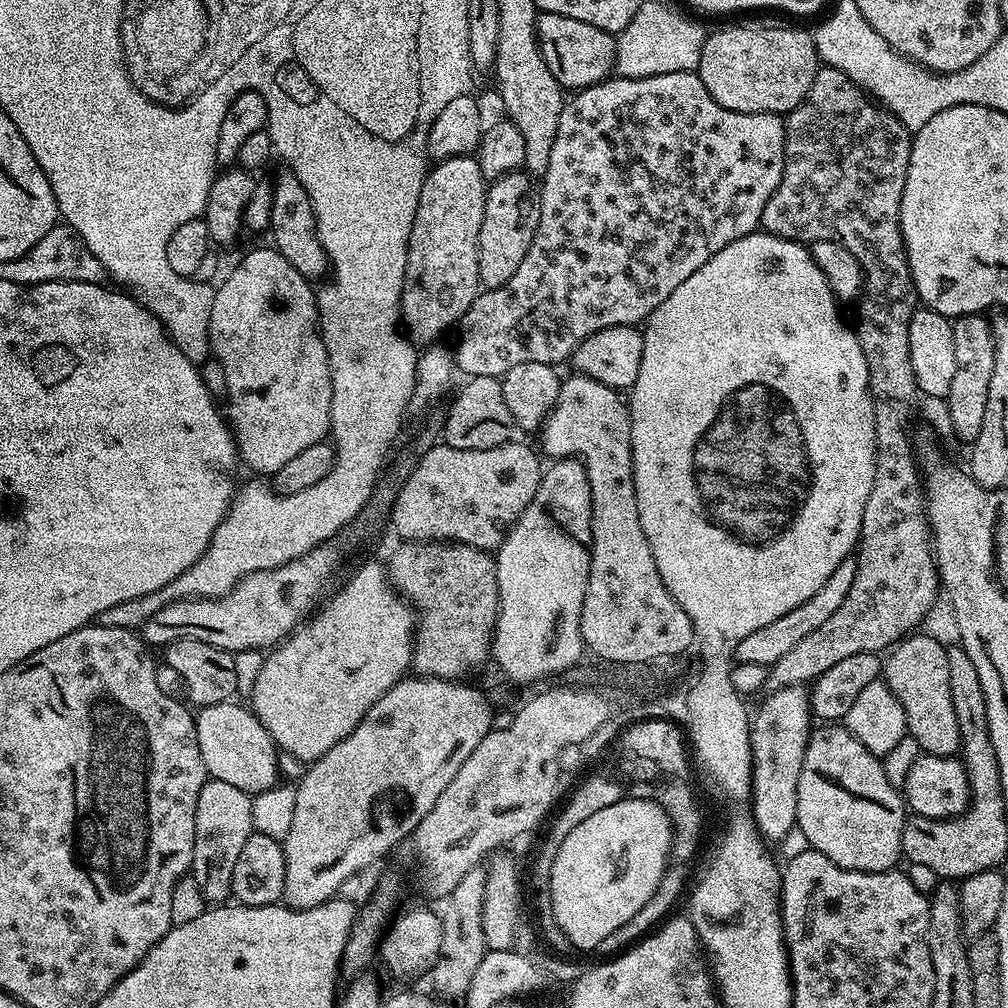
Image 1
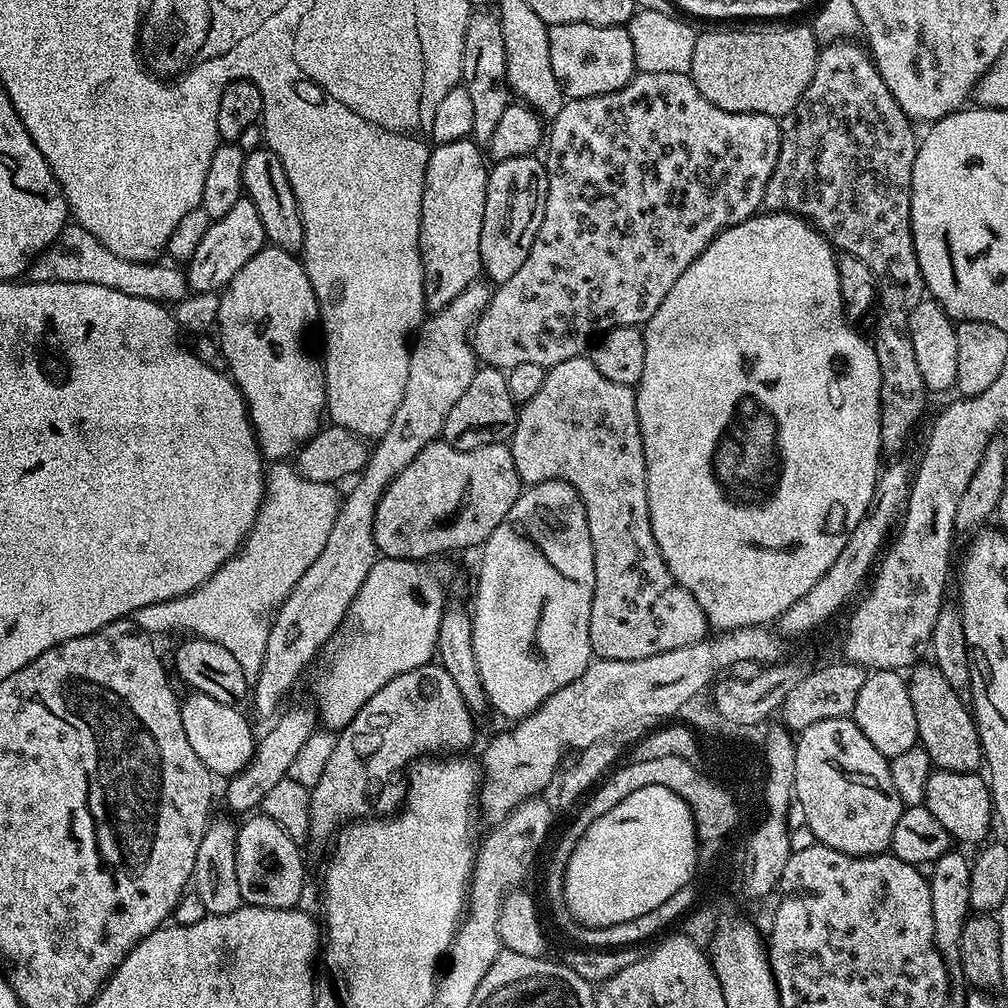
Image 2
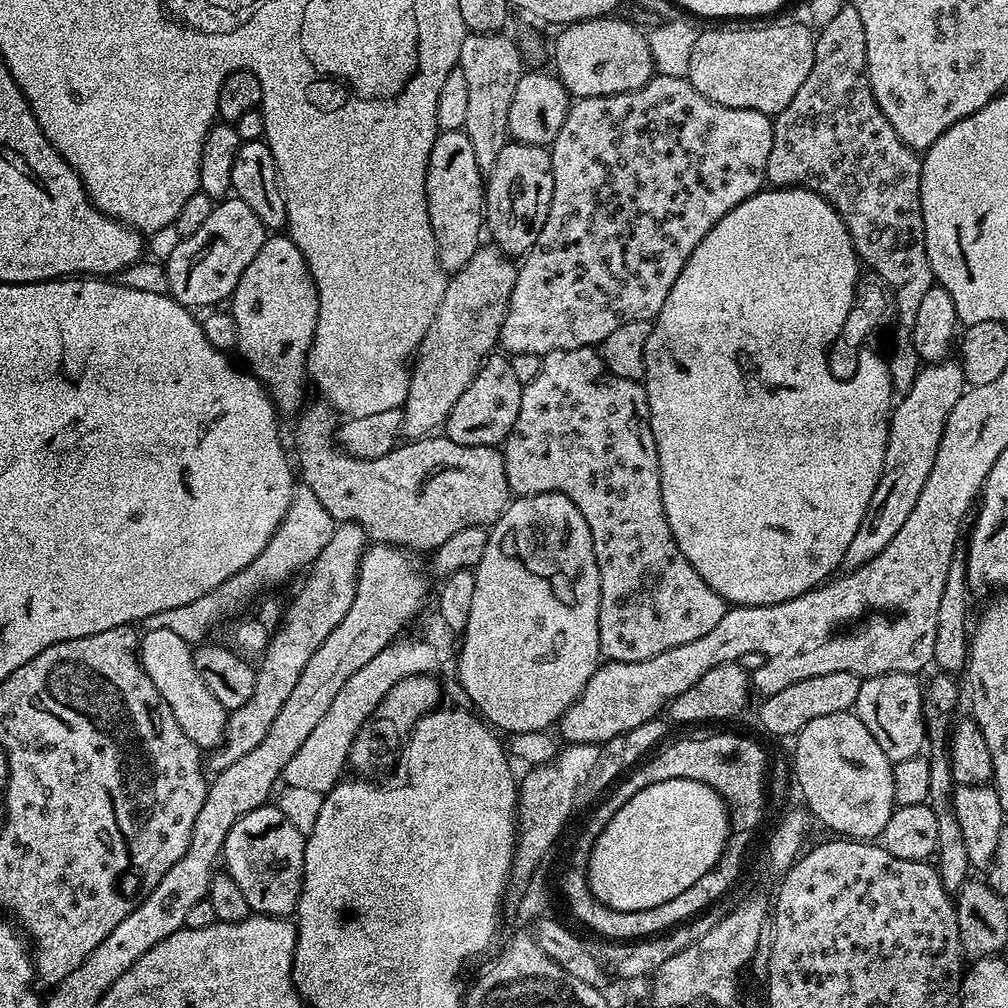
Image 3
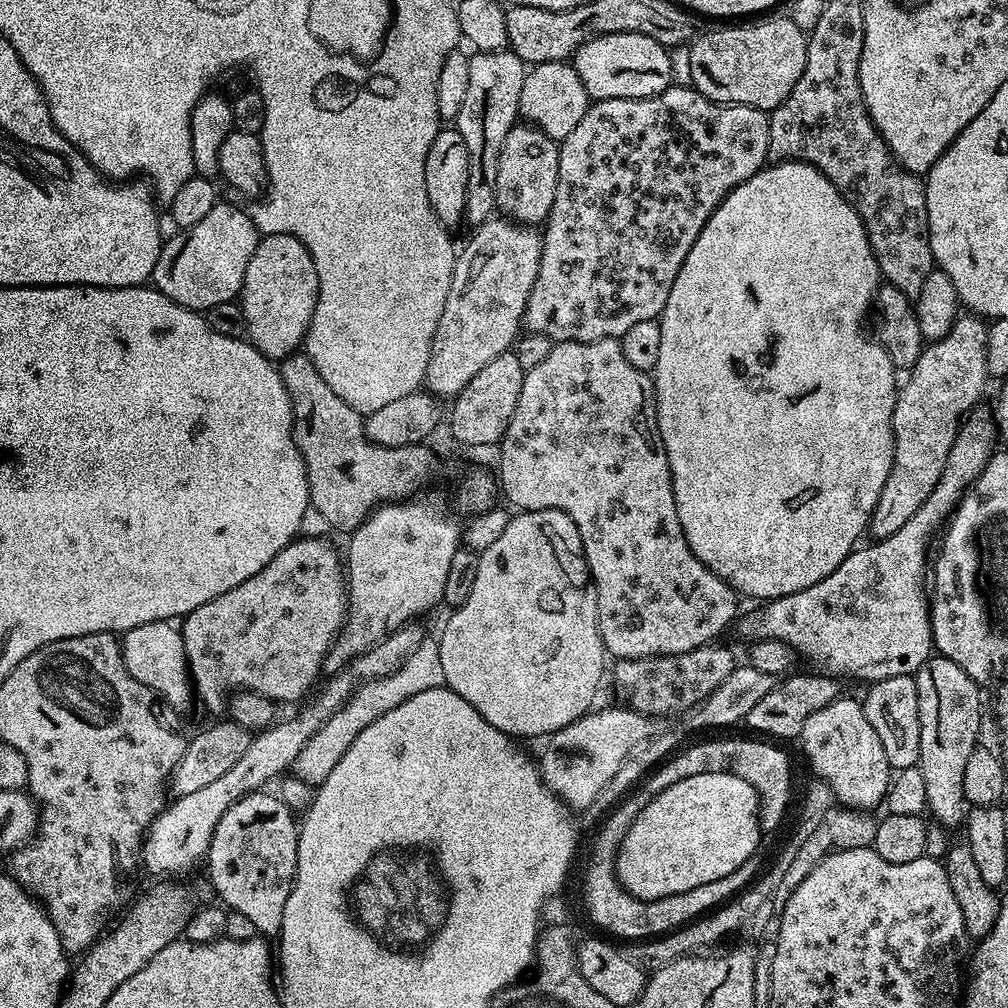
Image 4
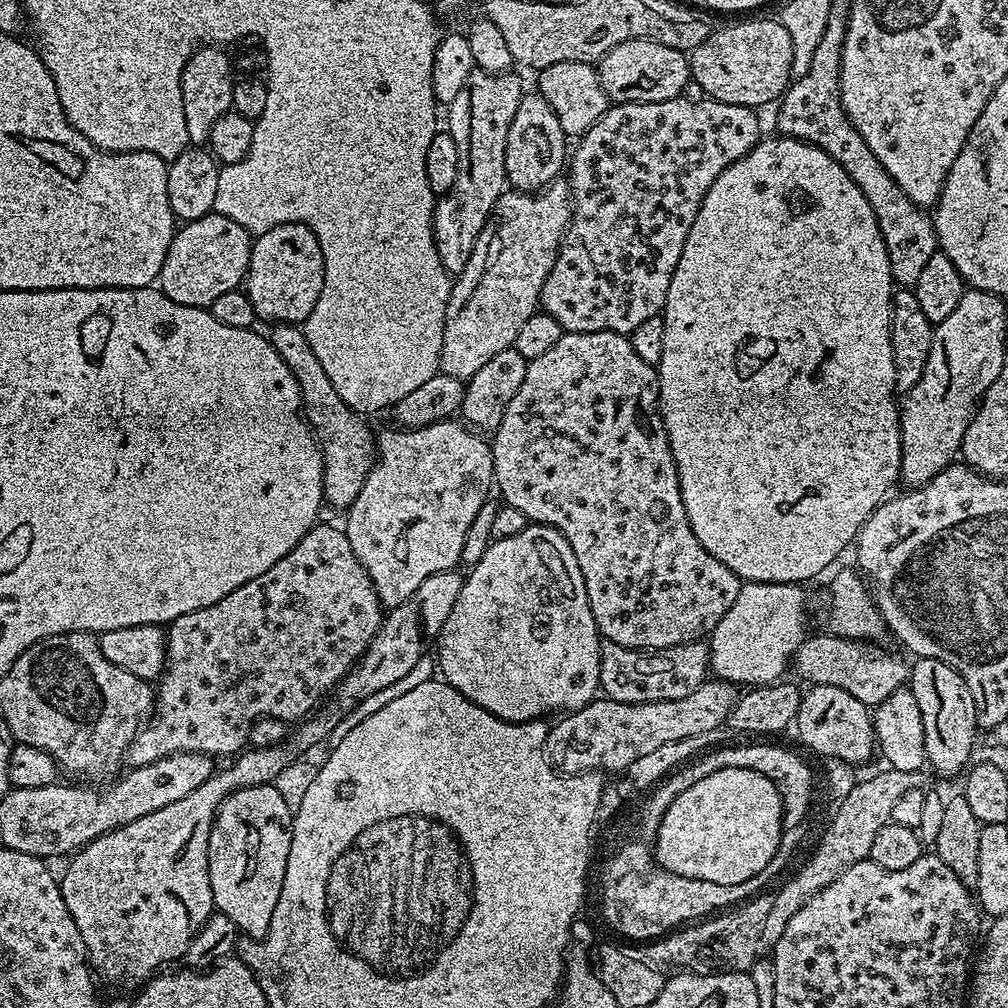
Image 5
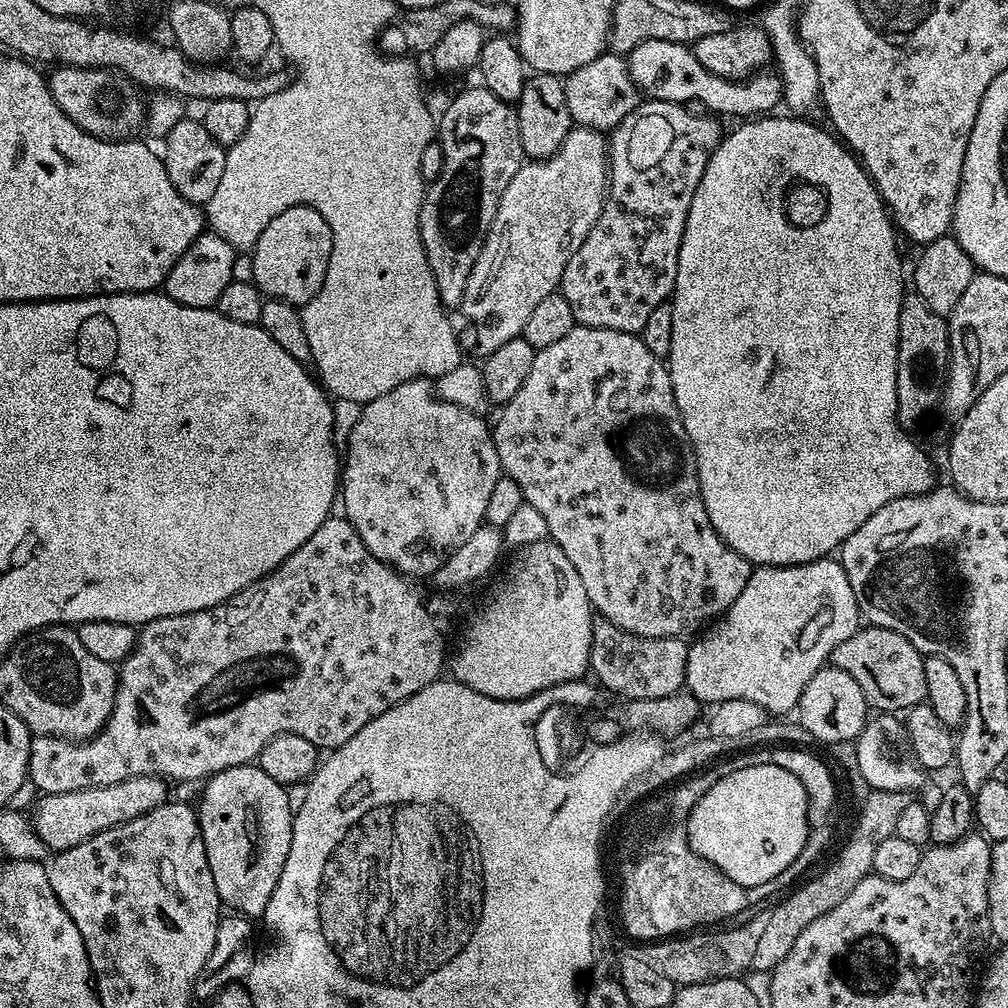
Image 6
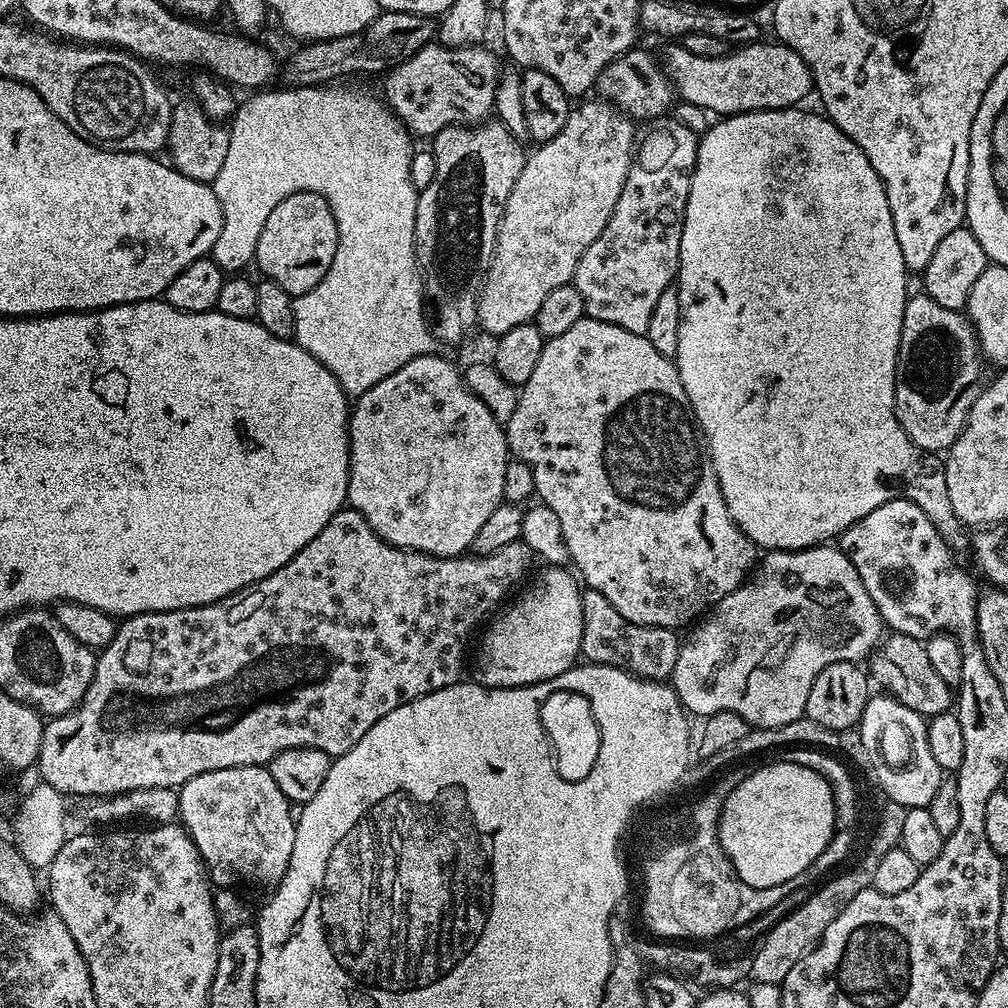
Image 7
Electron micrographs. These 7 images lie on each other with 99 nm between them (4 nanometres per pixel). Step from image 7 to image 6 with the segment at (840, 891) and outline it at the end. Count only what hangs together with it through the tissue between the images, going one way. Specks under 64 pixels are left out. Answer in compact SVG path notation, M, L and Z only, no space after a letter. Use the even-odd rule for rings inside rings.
M872 790L862 808L854 832L837 852L832 862L812 880L797 885L771 911L767 913L765 932L751 958L751 969L756 972L772 971L790 952L798 934L814 920L838 906L842 899L858 884L862 877L872 872L876 845L895 835L899 815L912 802L907 791Z

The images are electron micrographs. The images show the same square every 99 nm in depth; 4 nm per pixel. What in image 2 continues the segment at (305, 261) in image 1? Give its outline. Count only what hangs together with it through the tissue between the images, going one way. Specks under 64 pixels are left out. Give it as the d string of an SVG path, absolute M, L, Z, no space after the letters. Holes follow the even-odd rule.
M267 146L247 153L242 166L242 182L247 199L258 206L258 218L262 218L267 243L293 254L299 253L304 247L304 227L292 187L286 178L286 170L282 170L282 158L278 158L278 154L274 154Z

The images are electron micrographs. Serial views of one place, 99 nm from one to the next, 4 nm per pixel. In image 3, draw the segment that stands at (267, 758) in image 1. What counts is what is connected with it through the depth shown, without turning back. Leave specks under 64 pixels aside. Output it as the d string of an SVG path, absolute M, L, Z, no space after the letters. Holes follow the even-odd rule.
M147 630L140 637L140 665L146 670L146 674L170 706L174 718L178 718L178 726L182 726L186 738L190 742L194 742L197 748L215 750L220 747L224 739L224 728L228 725L229 709L224 708L222 702L218 702L218 698L214 698L214 694L210 694L210 686L206 686L206 682L202 682L202 674L198 674L192 661L193 651L193 645L187 644L182 638L178 638L178 634L173 634L170 630Z

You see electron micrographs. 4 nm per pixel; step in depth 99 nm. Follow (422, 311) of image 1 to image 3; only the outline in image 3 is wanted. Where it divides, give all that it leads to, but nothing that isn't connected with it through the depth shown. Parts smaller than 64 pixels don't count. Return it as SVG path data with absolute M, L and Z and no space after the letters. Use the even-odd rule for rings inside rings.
M462 130L459 132L440 132L436 137L434 146L430 150L430 158L428 159L428 169L426 170L426 198L428 199L428 213L430 214L430 226L434 230L434 242L436 243L436 256L440 260L440 266L445 273L451 274L460 269L464 263L475 254L482 246L480 240L480 232L482 236L482 229L486 224L486 217L484 215L484 190L486 187L485 173L480 171L478 166L478 158L474 158L474 146L470 146L470 138Z

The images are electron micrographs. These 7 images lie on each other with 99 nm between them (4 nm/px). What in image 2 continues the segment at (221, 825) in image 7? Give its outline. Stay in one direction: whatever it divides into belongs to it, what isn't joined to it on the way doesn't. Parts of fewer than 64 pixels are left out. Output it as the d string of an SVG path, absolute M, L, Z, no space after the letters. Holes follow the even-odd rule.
M252 814L247 817L248 820L243 825L239 825L238 831L236 833L236 858L237 858L237 876L238 876L238 887L241 890L241 898L245 905L251 906L253 908L294 908L297 907L301 902L300 895L304 892L304 856L300 853L301 845L290 836L278 824L276 821L272 821L270 817L263 814Z

